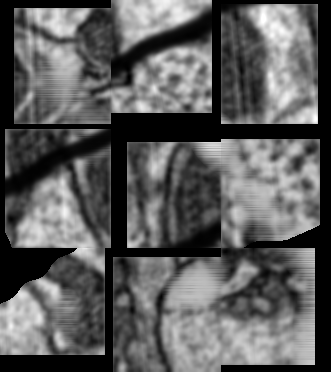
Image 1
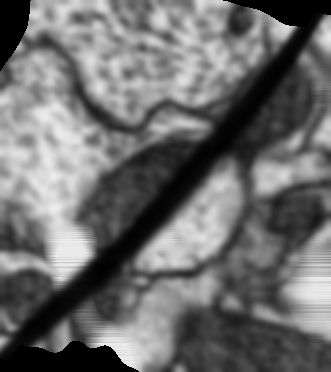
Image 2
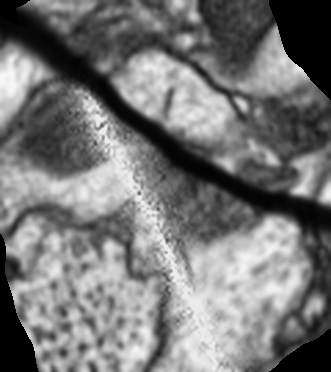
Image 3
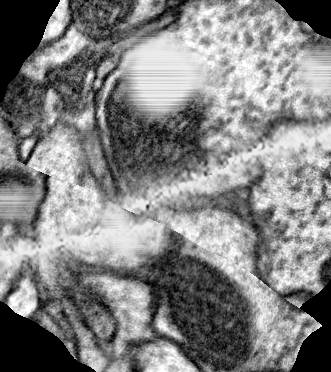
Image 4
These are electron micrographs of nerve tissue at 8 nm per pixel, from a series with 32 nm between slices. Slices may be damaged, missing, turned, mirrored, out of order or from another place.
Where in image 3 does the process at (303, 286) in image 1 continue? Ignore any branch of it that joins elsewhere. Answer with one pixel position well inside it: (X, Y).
(313, 309)

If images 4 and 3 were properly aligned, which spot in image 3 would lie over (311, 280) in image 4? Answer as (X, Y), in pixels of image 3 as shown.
(12, 247)

